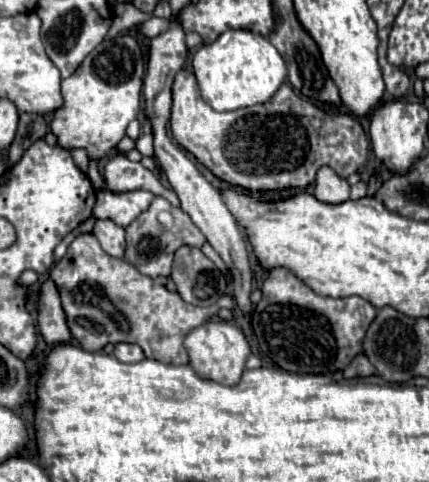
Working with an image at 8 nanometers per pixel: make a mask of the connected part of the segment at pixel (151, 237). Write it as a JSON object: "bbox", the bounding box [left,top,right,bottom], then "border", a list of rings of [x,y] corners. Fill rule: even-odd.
{"bbox":[124,196,206,278],"border":[[[154,196],[154,200],[150,202],[148,210],[144,210],[134,222],[130,222],[126,226],[126,256],[124,260],[130,262],[132,266],[136,266],[142,274],[156,278],[156,276],[170,276],[172,272],[172,260],[174,260],[174,252],[180,246],[194,246],[194,248],[202,248],[202,244],[206,242],[204,234],[194,226],[194,222],[190,220],[190,216],[182,210],[172,206],[164,196]],[[160,214],[168,214],[172,218],[170,226],[162,226],[162,222],[158,220]]]}

